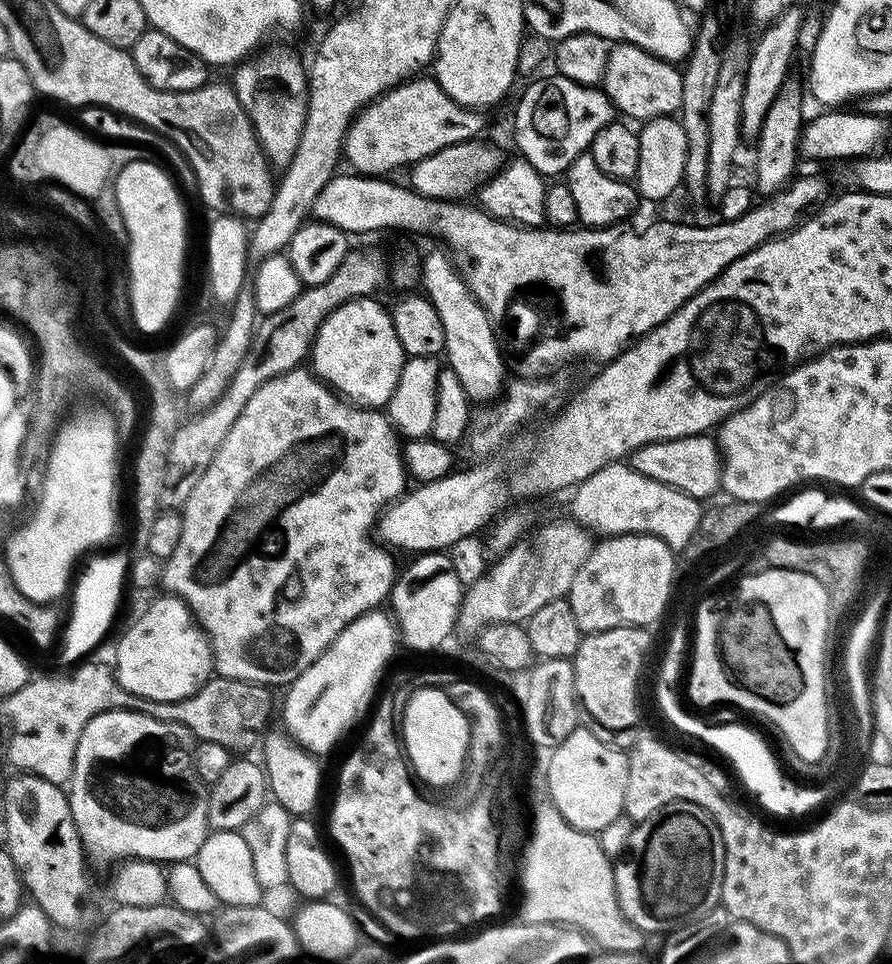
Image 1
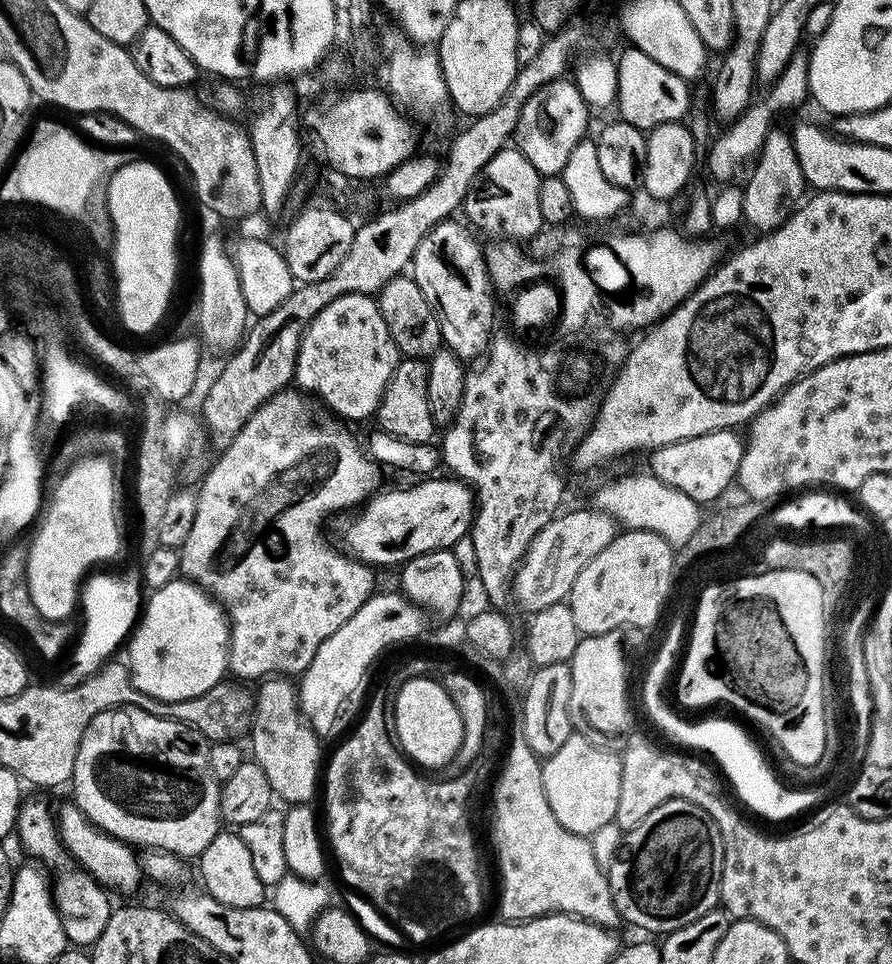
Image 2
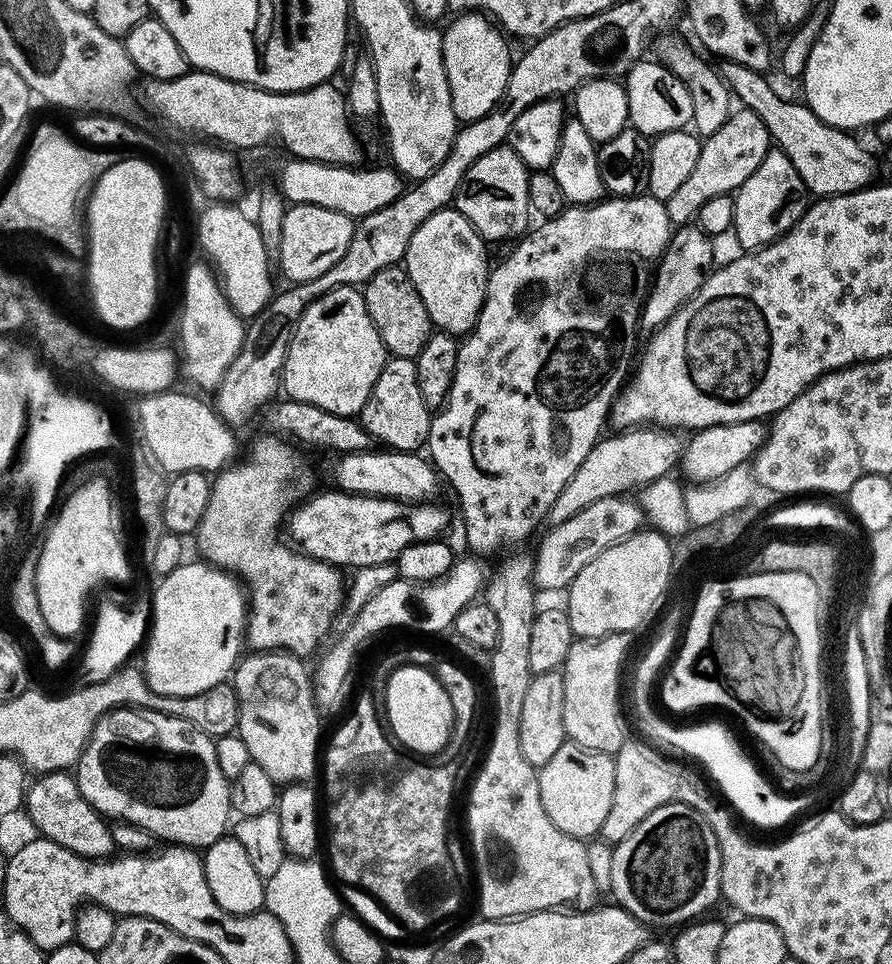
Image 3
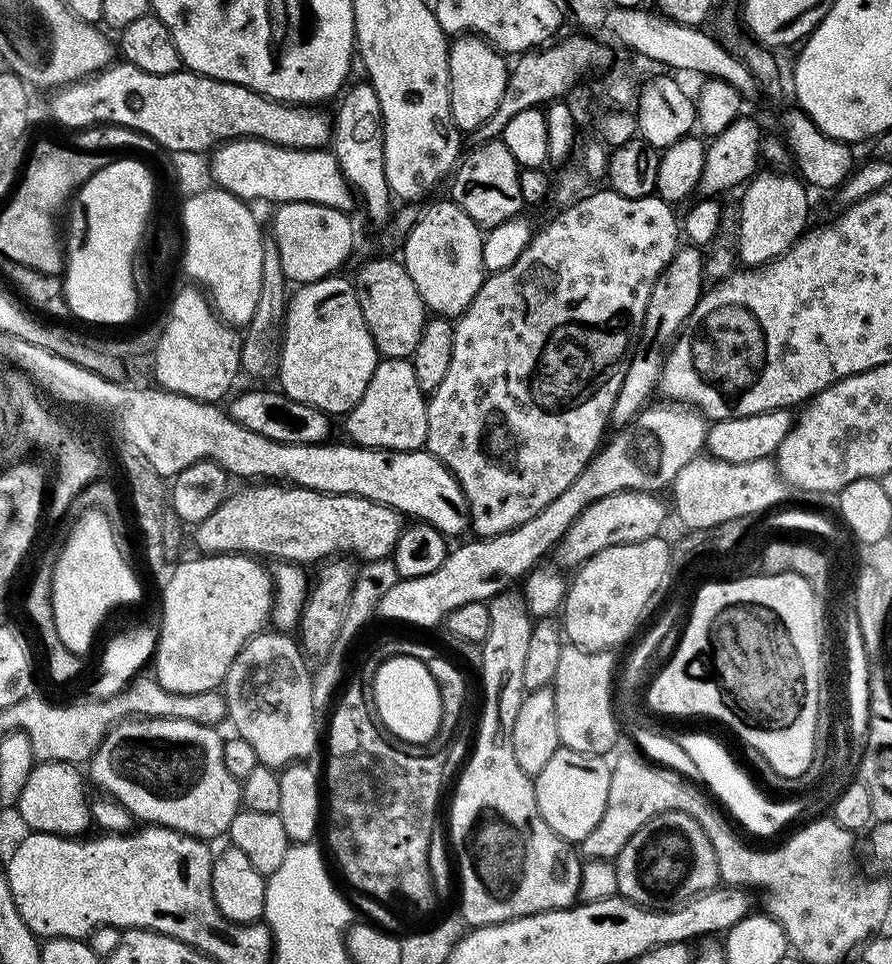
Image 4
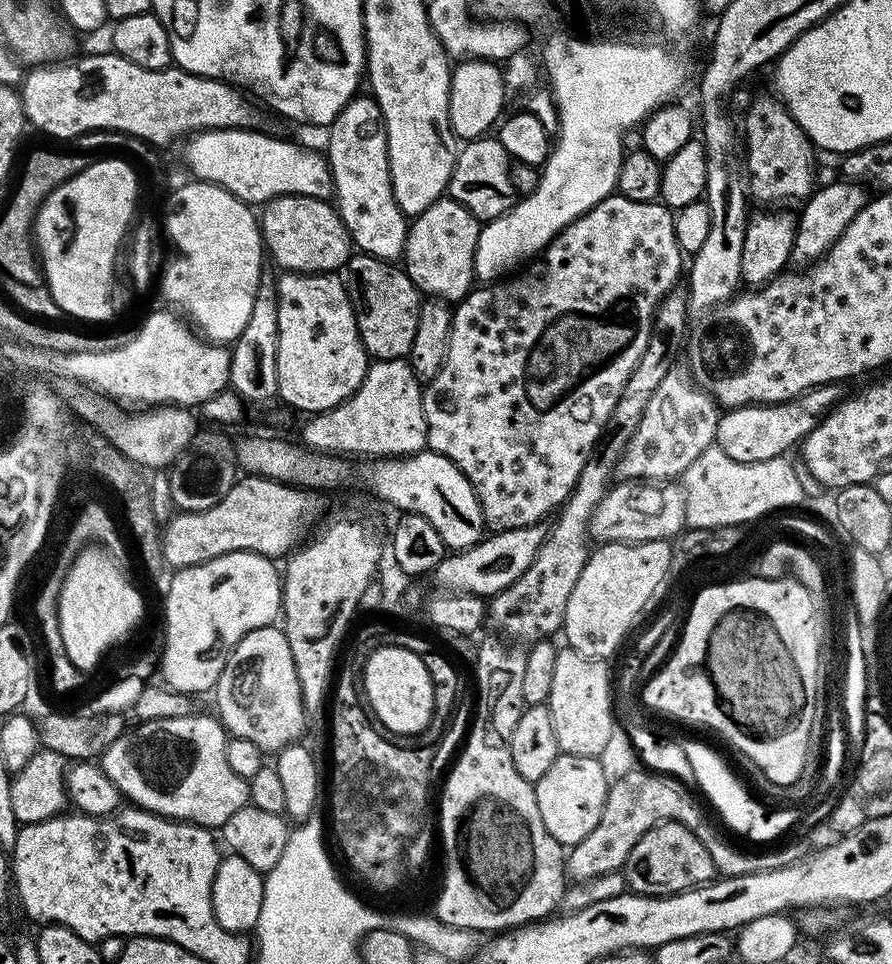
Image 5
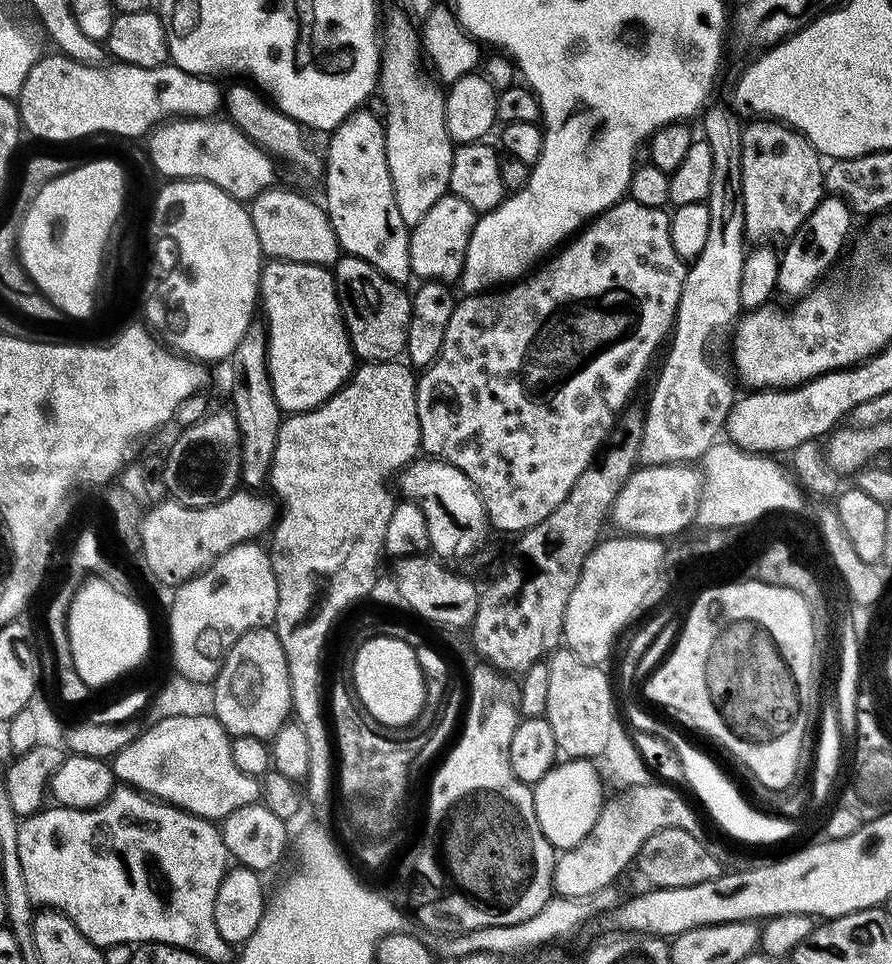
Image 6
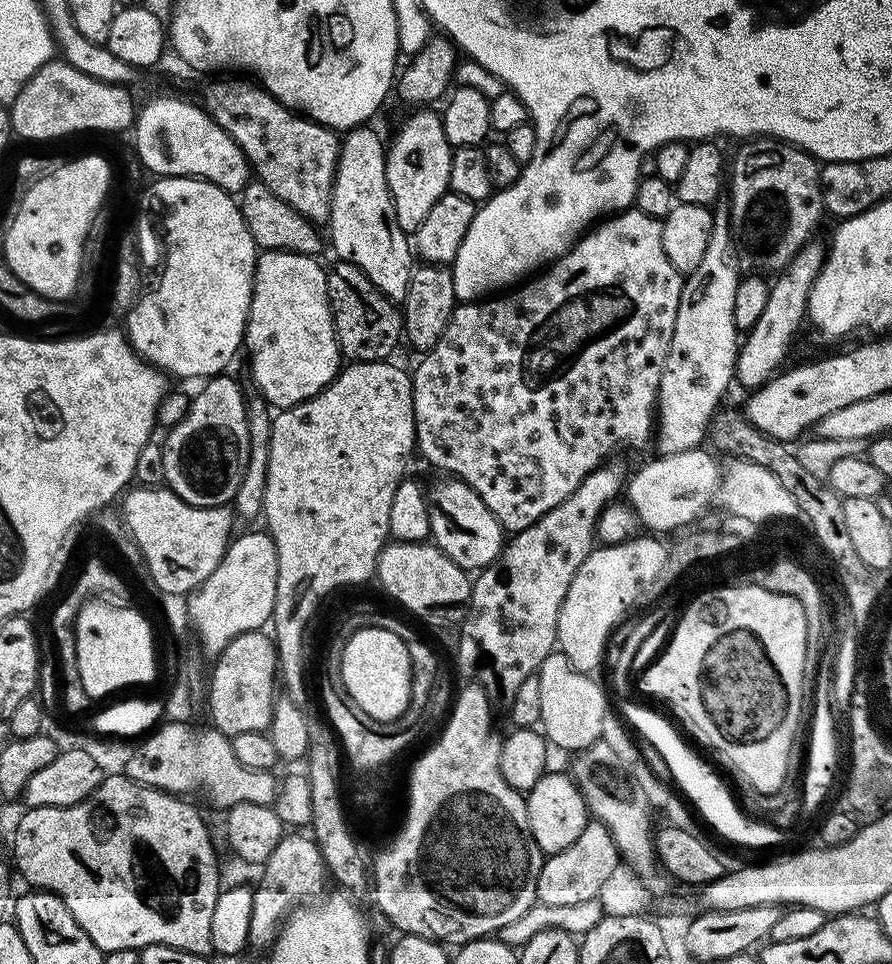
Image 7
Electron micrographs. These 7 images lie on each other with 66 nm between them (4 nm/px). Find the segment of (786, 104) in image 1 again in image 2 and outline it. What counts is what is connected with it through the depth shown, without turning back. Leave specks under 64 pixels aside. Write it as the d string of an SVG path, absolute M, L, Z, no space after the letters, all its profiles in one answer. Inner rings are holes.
M778 126L768 131L765 141L762 142L759 155L756 156L751 168L752 173L748 176L748 184L743 185L743 223L757 228L757 233L771 234L789 216L793 215L794 209L801 203L800 195L806 192L802 166L798 166L798 154L794 154L791 135L785 129L783 132Z

